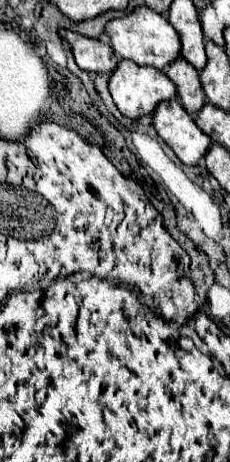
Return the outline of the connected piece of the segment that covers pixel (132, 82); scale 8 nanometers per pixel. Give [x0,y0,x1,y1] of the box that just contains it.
[109,59,177,119]

